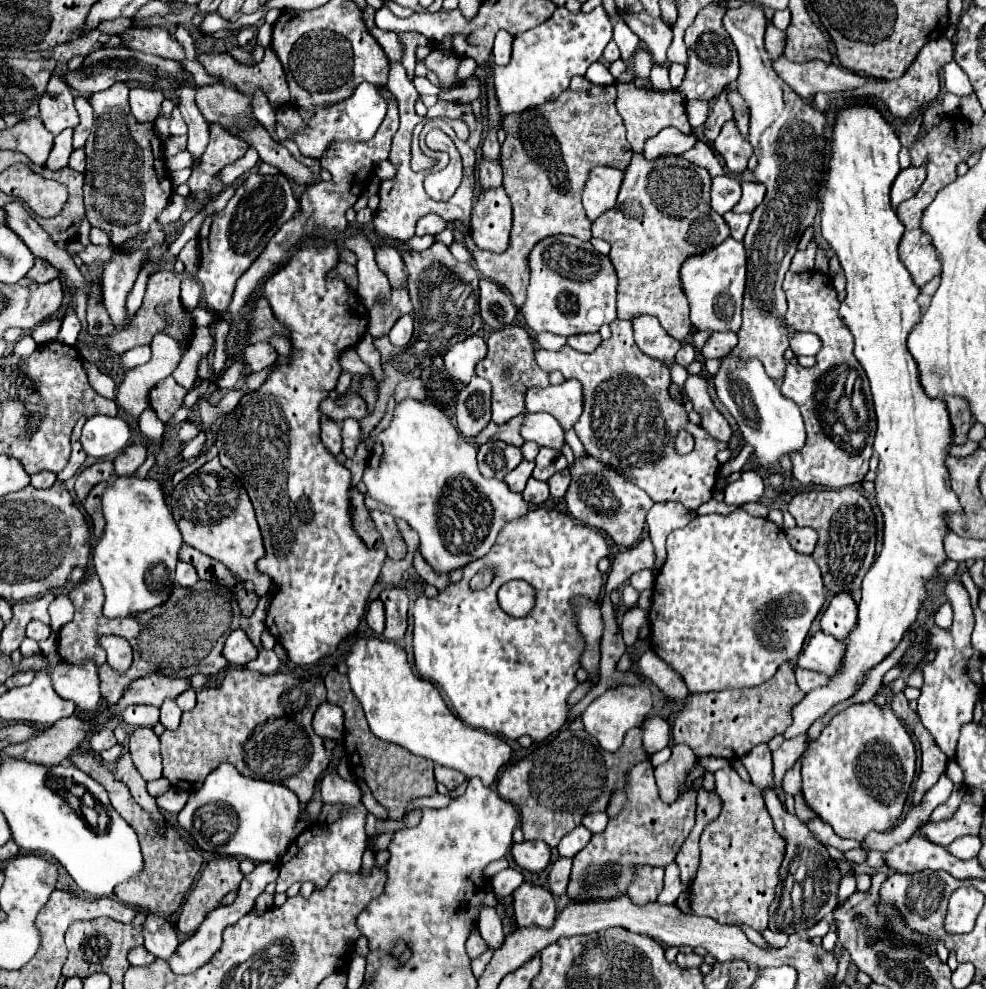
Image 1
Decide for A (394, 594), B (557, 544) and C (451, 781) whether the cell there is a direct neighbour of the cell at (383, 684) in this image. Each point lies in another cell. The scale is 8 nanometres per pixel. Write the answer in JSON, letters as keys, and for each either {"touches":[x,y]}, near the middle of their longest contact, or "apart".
{"A":{"touches":[389,640]},"B":{"touches":[452,710]},"C":{"touches":[453,769]}}

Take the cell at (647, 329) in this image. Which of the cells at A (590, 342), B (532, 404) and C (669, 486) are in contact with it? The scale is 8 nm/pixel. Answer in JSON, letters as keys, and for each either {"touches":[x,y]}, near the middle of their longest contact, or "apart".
{"A":"apart","B":"apart","C":{"touches":[643,351]}}

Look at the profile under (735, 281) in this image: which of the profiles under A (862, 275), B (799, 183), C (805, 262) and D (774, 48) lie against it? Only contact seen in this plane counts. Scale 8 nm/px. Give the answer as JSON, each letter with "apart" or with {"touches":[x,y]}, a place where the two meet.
{"A":"apart","B":{"touches":[744,285]},"C":"apart","D":"apart"}

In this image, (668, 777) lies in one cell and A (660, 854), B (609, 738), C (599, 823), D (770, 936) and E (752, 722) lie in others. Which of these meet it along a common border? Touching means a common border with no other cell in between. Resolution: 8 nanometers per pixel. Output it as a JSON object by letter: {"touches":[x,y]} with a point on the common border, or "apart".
{"A":{"touches":[659,792]},"B":"apart","C":"apart","D":"apart","E":{"touches":[688,747]}}

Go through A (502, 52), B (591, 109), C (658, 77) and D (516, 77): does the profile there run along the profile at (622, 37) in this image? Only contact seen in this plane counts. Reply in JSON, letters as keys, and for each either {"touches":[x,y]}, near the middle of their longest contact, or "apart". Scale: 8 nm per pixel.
{"A":"apart","B":"apart","C":"apart","D":{"touches":[612,30]}}

